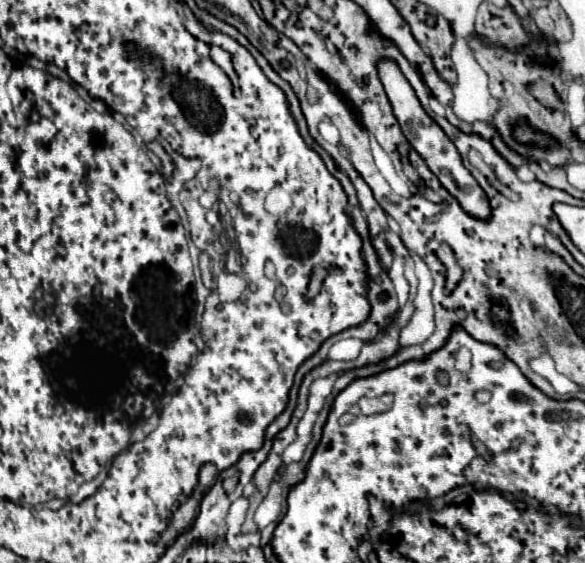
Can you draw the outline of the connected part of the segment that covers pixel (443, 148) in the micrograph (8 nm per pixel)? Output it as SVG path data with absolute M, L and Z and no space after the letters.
M381 58L381 62L377 62L377 72L379 72L381 84L383 84L385 92L387 92L387 98L391 102L391 106L393 106L393 114L395 114L399 126L401 126L401 132L411 142L411 146L417 150L417 154L425 160L429 170L459 200L459 204L463 206L465 212L469 212L475 218L489 218L489 200L487 200L483 188L477 184L477 180L463 166L457 148L447 138L443 128L437 126L437 122L425 112L425 108L421 106L417 94L413 94L413 88L409 86L407 78L401 74L399 66L393 60L389 60L389 58Z

